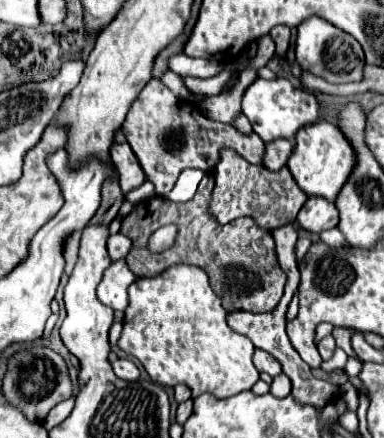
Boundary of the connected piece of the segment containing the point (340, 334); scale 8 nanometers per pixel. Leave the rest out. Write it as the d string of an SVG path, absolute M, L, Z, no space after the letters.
M335 328L331 334L333 334L333 338L335 338L335 342L337 342L339 348L343 348L349 356L355 354L353 348L351 348L351 342L349 342L349 338L351 338L351 330L347 330L347 328Z

